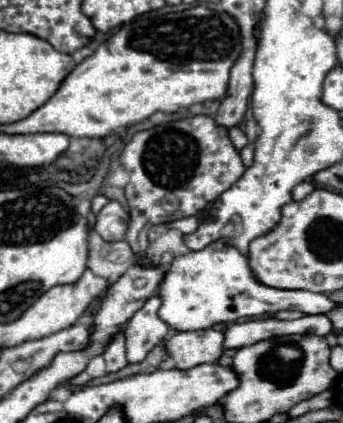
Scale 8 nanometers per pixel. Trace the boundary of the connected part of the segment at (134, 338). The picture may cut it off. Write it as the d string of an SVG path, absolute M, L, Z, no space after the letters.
M153 296L145 302L145 306L133 314L133 318L125 326L125 344L127 344L127 362L141 362L151 348L161 344L171 328L157 316L161 306L161 298Z

